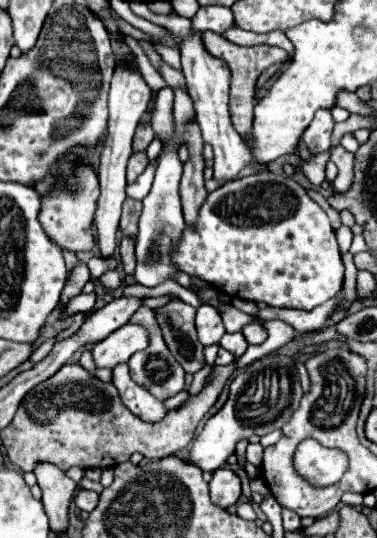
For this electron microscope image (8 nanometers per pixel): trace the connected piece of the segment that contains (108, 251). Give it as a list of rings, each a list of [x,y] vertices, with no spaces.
[[[116,67],[112,85],[110,85],[110,97],[108,97],[108,125],[110,131],[106,131],[106,139],[102,145],[102,155],[100,155],[100,199],[98,199],[98,209],[94,215],[94,227],[98,231],[98,247],[100,247],[100,257],[110,259],[114,249],[118,247],[116,243],[116,231],[118,231],[118,221],[120,221],[120,209],[126,199],[126,163],[132,155],[132,137],[134,129],[144,117],[148,103],[150,103],[150,87],[142,79],[138,69],[128,69],[128,67]]]

